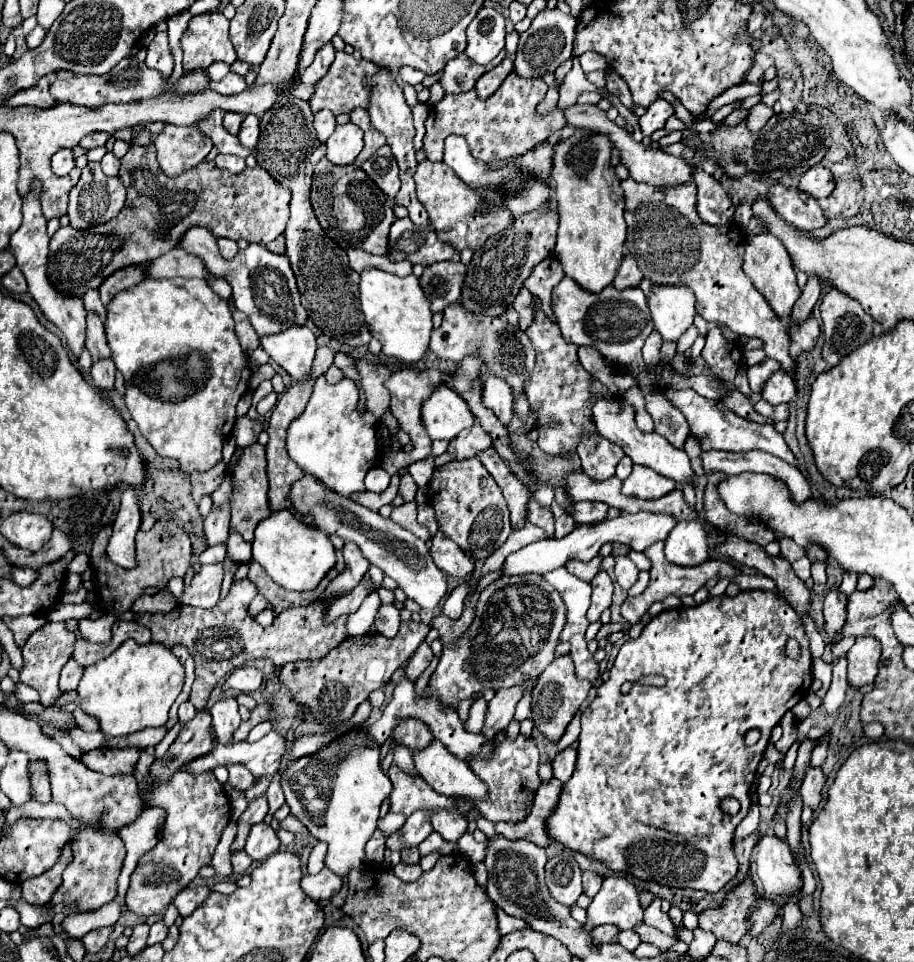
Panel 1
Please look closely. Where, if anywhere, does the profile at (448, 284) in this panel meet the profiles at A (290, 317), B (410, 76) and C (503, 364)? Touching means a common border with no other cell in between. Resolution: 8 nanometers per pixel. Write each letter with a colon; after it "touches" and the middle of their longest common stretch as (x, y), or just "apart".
A: apart
B: apart
C: touches (448, 305)

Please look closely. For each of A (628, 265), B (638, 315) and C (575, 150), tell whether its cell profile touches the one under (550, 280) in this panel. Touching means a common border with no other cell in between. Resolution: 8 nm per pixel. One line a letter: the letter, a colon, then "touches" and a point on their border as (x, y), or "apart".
A: apart
B: touches (551, 292)
C: touches (559, 264)

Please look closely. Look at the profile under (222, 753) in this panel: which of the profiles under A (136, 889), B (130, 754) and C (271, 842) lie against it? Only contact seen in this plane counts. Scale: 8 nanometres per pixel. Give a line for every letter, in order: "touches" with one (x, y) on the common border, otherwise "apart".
A: touches (196, 774)
B: apart
C: apart

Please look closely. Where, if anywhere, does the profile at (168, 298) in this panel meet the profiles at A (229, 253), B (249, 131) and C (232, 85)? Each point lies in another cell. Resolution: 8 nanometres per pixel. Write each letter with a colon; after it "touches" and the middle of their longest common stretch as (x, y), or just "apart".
A: apart
B: apart
C: apart

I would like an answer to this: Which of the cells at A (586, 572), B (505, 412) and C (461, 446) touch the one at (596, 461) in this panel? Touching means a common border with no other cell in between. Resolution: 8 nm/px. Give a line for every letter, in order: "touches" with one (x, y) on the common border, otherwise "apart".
A: apart
B: apart
C: apart

